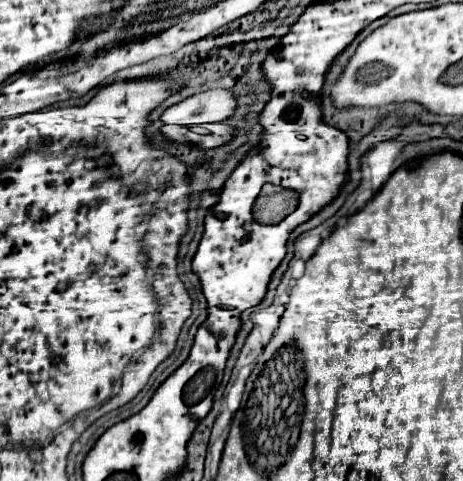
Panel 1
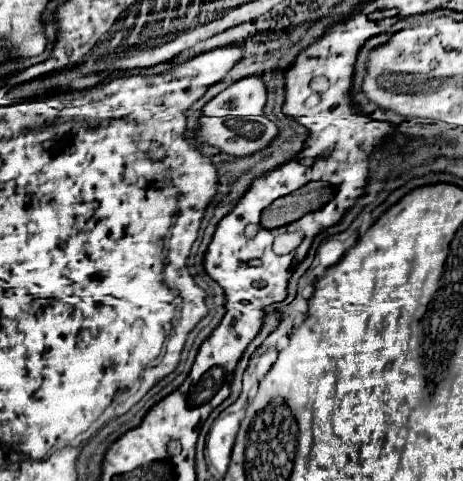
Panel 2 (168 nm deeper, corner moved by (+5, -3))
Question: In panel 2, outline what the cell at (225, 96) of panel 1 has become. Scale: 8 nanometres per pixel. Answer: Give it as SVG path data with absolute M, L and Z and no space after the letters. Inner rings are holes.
M257 76L241 78L227 86L221 94L209 100L201 108L201 116L221 116L221 118L245 118L259 116L265 106L265 84Z

